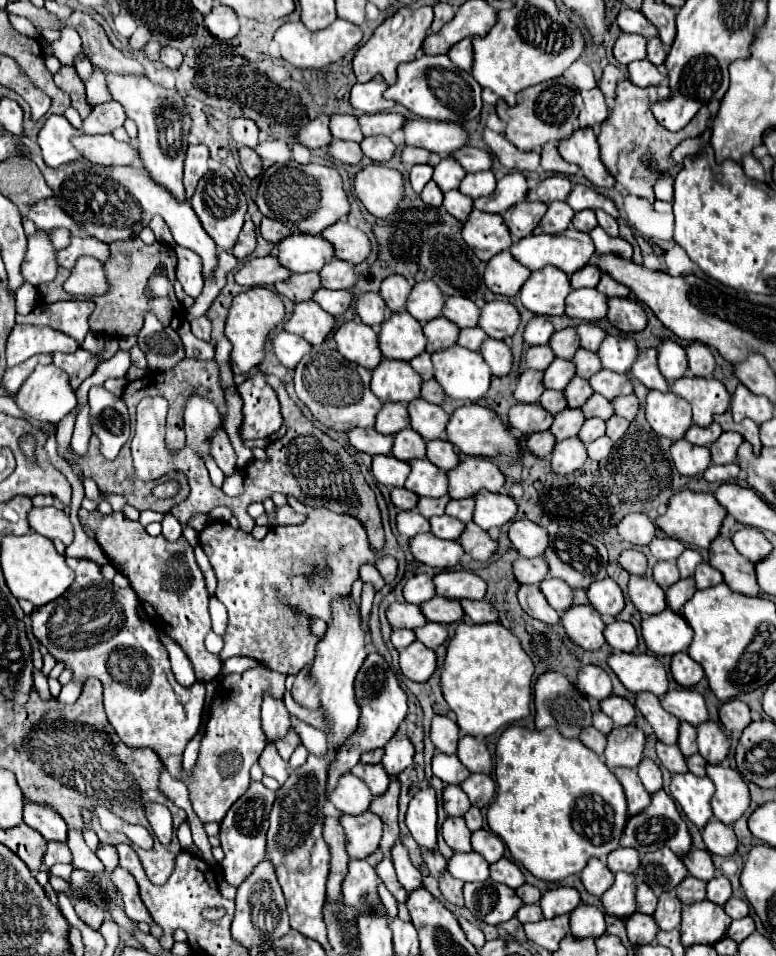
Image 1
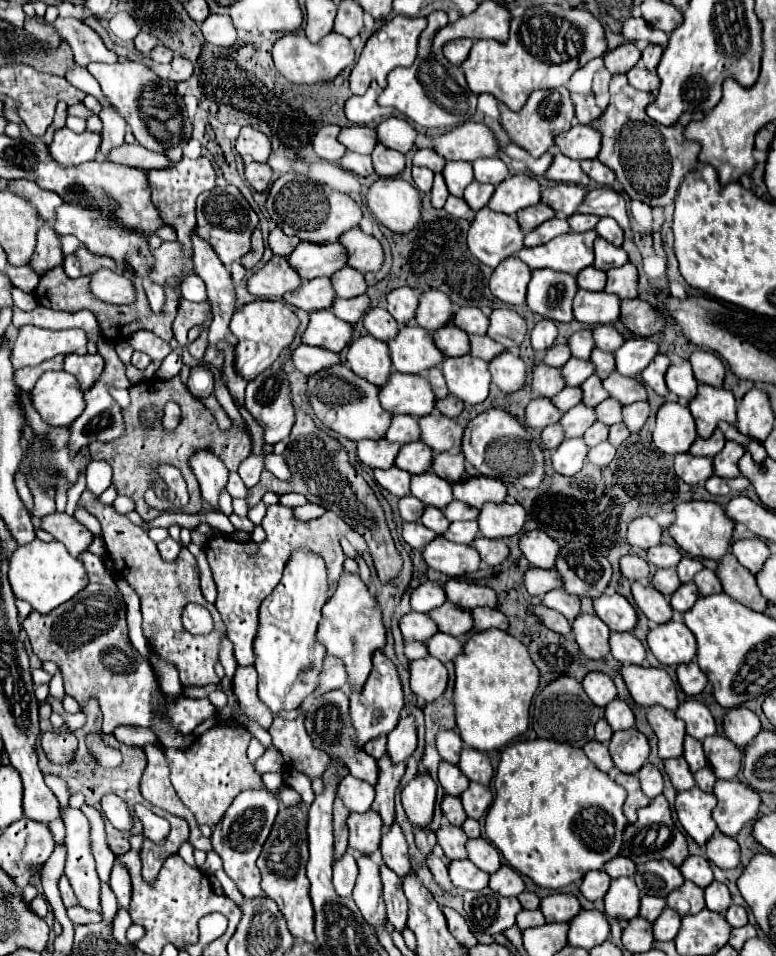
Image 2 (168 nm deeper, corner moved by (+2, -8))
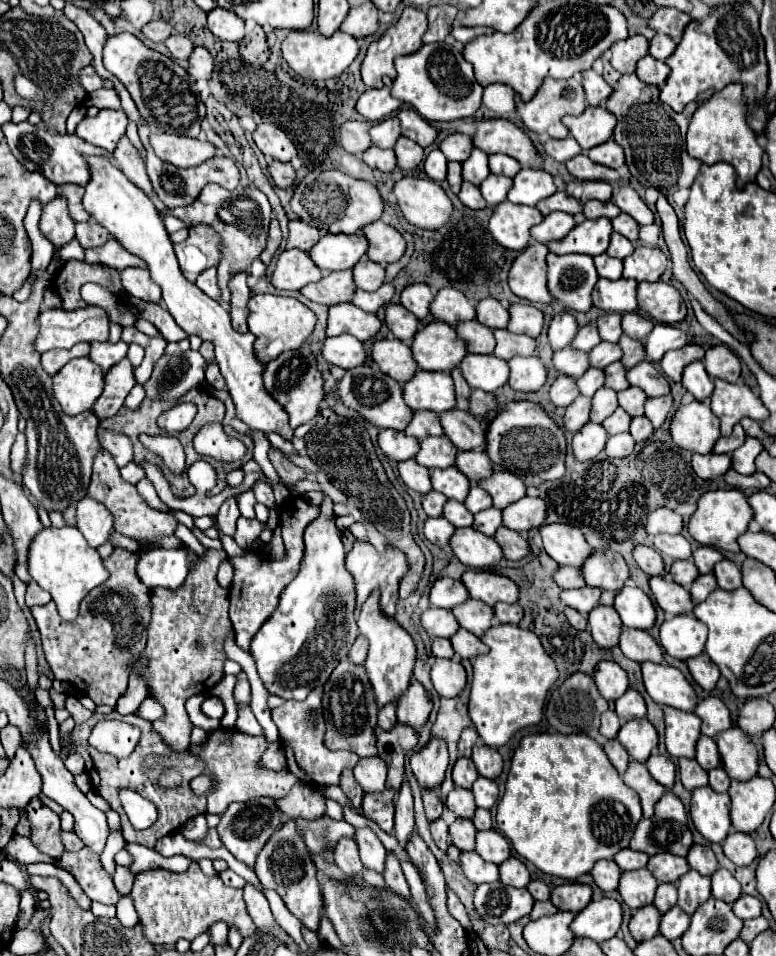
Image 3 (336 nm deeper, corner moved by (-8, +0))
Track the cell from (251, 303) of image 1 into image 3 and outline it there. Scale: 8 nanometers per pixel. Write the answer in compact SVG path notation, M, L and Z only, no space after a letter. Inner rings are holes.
M258 294L252 296L248 302L248 328L256 336L254 352L262 364L276 360L282 352L298 350L304 344L304 340L312 334L314 324L316 324L314 312L296 298Z

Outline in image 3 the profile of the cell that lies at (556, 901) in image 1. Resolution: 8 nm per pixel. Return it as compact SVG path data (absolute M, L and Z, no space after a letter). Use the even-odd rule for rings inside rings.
M562 884L552 890L552 904L558 910L570 910L570 912L580 912L592 898L592 888L586 884Z

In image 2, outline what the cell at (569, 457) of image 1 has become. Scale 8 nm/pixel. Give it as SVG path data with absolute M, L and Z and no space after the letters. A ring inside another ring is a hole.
M568 438L564 440L554 452L552 452L552 466L558 474L574 476L582 470L588 446L584 444L584 438Z

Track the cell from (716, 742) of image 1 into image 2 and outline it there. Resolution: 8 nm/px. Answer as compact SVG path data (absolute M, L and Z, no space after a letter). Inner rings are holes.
M710 736L704 740L704 752L716 778L722 780L736 778L742 764L742 752L736 744L726 740L726 736Z

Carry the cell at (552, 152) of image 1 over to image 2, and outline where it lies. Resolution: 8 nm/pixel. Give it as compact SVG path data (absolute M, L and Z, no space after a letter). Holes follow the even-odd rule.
M556 154L552 166L546 172L548 180L554 182L566 182L566 184L580 184L580 186L590 186L590 178L582 172L580 162L564 156L564 154Z

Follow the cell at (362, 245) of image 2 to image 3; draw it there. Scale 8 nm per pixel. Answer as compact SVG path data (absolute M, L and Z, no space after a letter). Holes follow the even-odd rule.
M376 220L372 224L366 224L366 228L362 228L364 236L368 236L368 252L366 256L372 262L378 262L382 266L400 260L400 256L406 250L406 242L402 238L402 234L384 224L382 220Z

